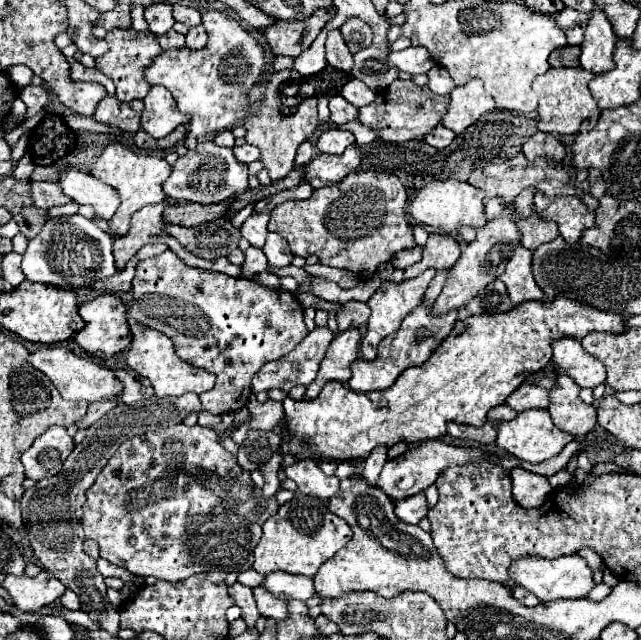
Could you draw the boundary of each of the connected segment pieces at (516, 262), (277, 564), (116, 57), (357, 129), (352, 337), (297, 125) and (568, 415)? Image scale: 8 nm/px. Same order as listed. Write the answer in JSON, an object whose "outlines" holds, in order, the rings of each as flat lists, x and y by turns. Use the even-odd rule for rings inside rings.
{"outlines":[[[518,246,514,248,514,256,506,264,506,272,498,276,498,280,506,284,510,302,514,306,520,306,522,302,528,302,528,300,538,300,538,302,544,300,542,290,538,288,532,276,530,262,532,262,532,250]],[[296,496,282,504,274,516,264,522,264,534,254,550,254,570,268,574,268,572,288,572,288,574,302,574,314,576,320,566,330,560,342,546,346,546,352,538,350,526,346,520,334,516,326,500,314,500,312,496]],[[114,29,107,32,105,40,110,46,110,50,104,56,96,58,96,68,114,82,118,100,122,100,122,102,132,102,136,98,142,100,148,94,148,90,150,90,150,86,146,82,142,82,142,72,144,72,146,64,150,64,150,60,162,52,156,36,149,30,146,30,138,32,137,37,130,38,128,31]],[[352,120,352,122,344,124,342,128,348,130,348,132,352,132,354,138,356,138,356,142,358,142,360,146,364,146,364,144,368,144,368,142,372,142,372,140,376,138,376,134,374,134,372,130,368,130,364,124,360,124,358,120]],[[352,326,344,332,340,332,340,336,334,338,332,344,328,346,328,352,320,364,318,376,308,386,304,398,316,398,320,394,320,390,324,388,324,384,330,380,348,382,350,380,350,364,358,358,358,344,360,344,358,328]],[[292,69,280,70,280,72,274,72,270,82,268,82,268,90,266,90,266,96,264,96,264,104,262,108,254,114,254,116,248,116,244,120,244,128,246,128,246,142,248,144,254,144,260,148,260,154,262,154,262,162,266,166,266,170,270,172,270,178,272,180,280,180,284,178,292,168,294,168,294,156,296,156,296,150,298,146,308,140,310,136,314,136,314,130,316,130,316,124,318,124,318,112,316,112,316,96,312,98,306,98,298,104,296,112,294,114,282,114,280,110,280,88,282,88,282,82,288,80]],[[554,372,554,388,550,390,548,412,554,426,574,437,585,436,597,425,596,406,580,398,580,386,564,372]]]}

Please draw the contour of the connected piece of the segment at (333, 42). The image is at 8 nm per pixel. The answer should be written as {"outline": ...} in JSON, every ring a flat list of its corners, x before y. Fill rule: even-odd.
{"outline":[[338,28,328,32,328,38,326,38,326,60,328,60,330,66,334,66,338,70,344,70,344,72,350,72,350,68,352,68,350,50,348,50,346,42,342,40,342,34,340,34]]}

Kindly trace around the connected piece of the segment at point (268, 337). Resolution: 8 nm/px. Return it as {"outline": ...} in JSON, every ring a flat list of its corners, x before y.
{"outline":[[172,250,158,254,154,258,146,258,138,262,136,276,132,280,132,306,130,316,146,324,166,336,170,336,176,344,176,352,182,360,192,366,204,368,218,376,216,386,204,394,200,394,200,404,204,410,212,414,228,414,242,410,252,396,252,378,254,374,272,360,288,354,300,340,306,336,308,328,302,318,302,306,294,298,294,294,278,288,270,290,260,286,250,278,232,278,212,270,200,270,184,264]]}

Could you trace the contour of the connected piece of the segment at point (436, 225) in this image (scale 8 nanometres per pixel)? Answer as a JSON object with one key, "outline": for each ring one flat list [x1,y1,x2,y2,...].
{"outline":[[436,180,436,182,430,182,412,200,408,212,418,224,430,226,436,232,446,232,446,234,452,234,454,230,458,230,462,226,480,228,482,224,486,224,484,192,480,188,476,188,476,186,472,186,468,182,460,182,460,180,442,180,442,182]]}

